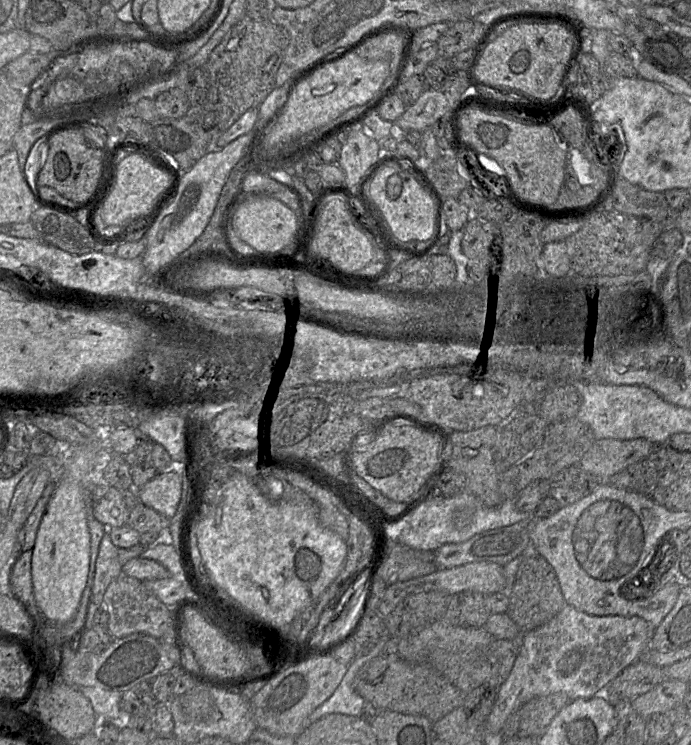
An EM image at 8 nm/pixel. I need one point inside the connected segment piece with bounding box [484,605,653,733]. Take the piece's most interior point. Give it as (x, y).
(575, 653)

